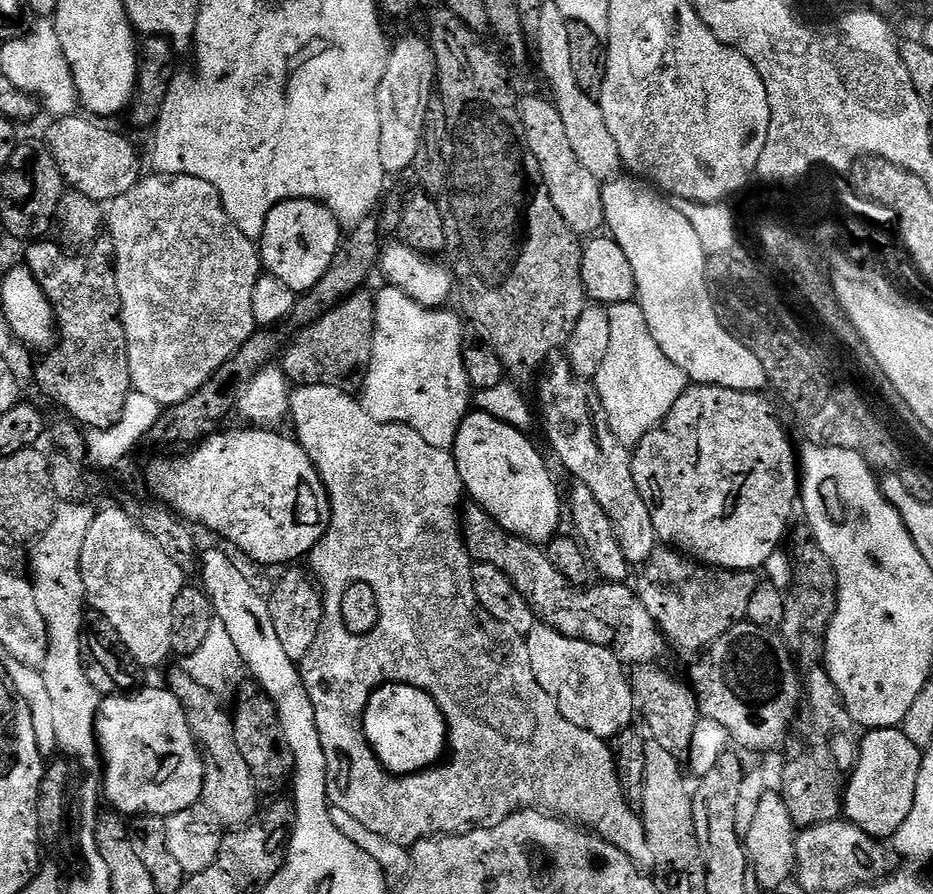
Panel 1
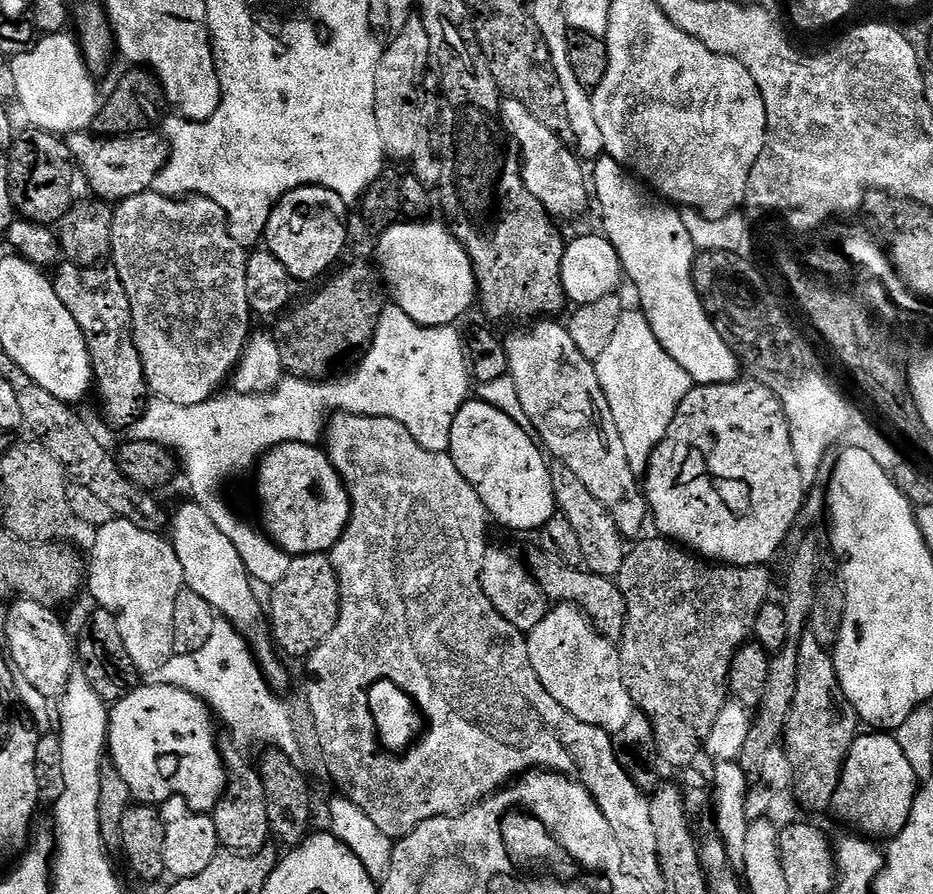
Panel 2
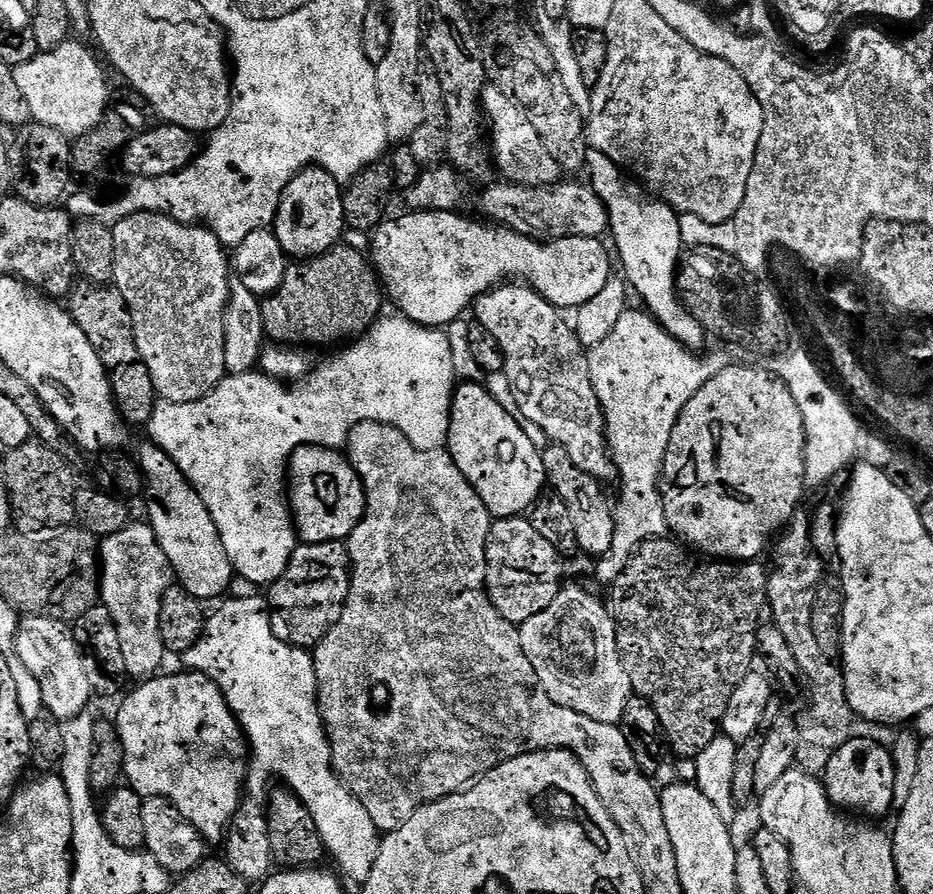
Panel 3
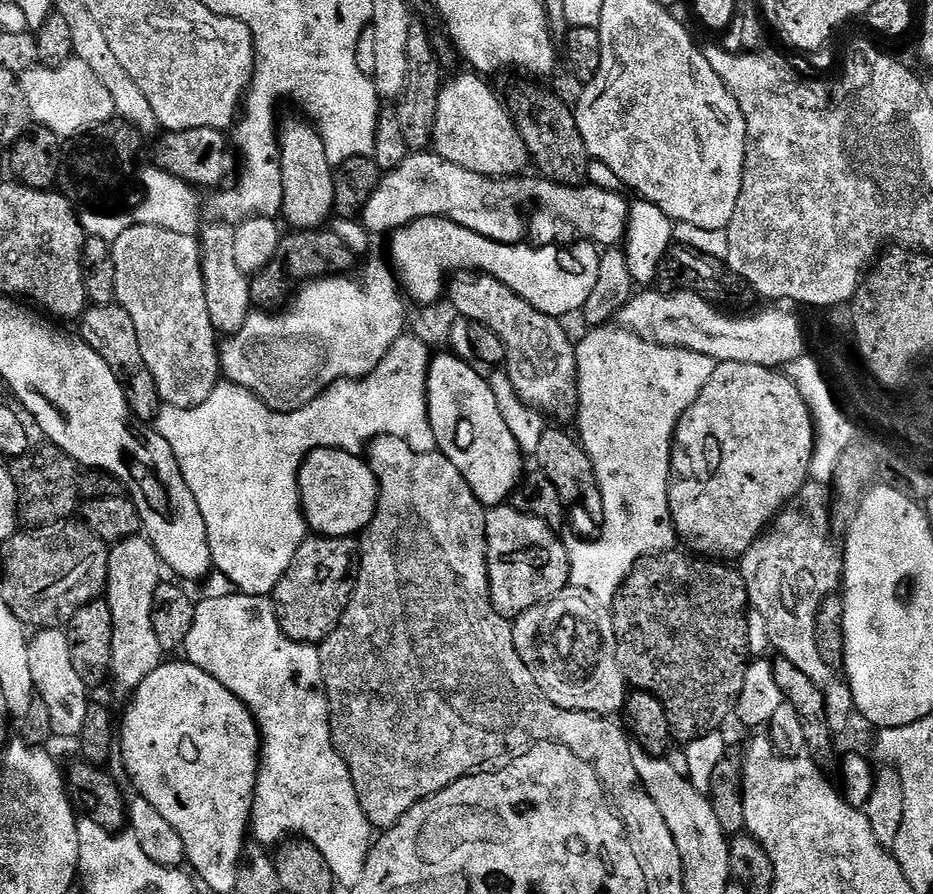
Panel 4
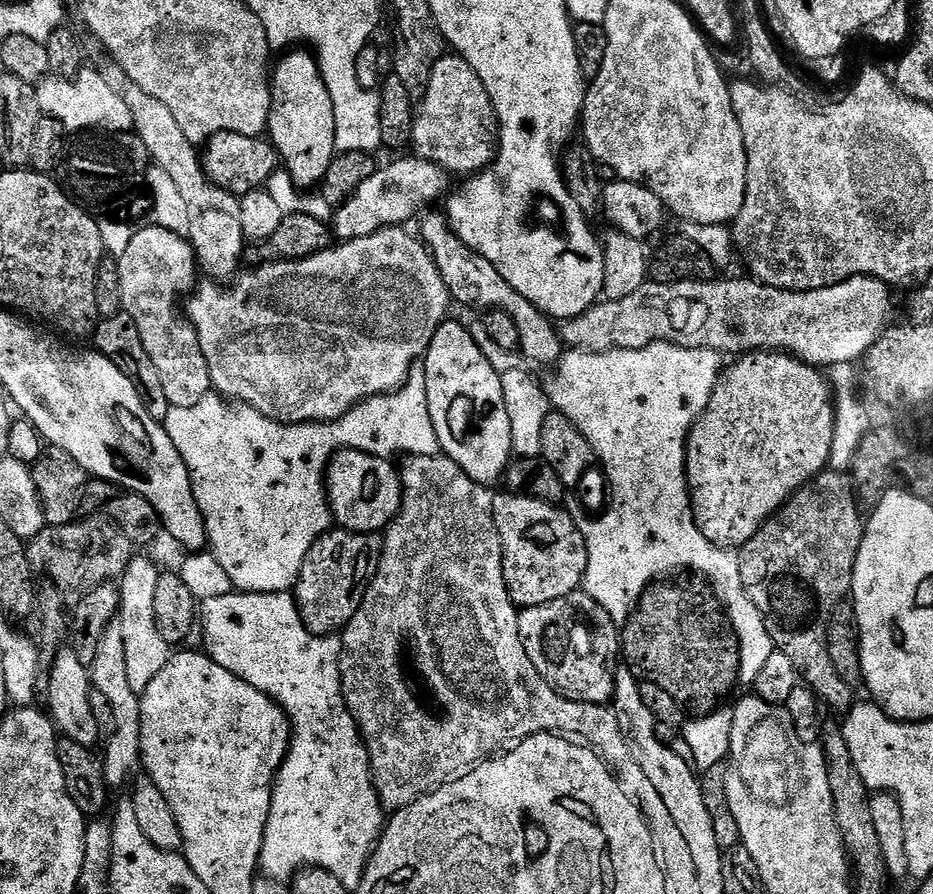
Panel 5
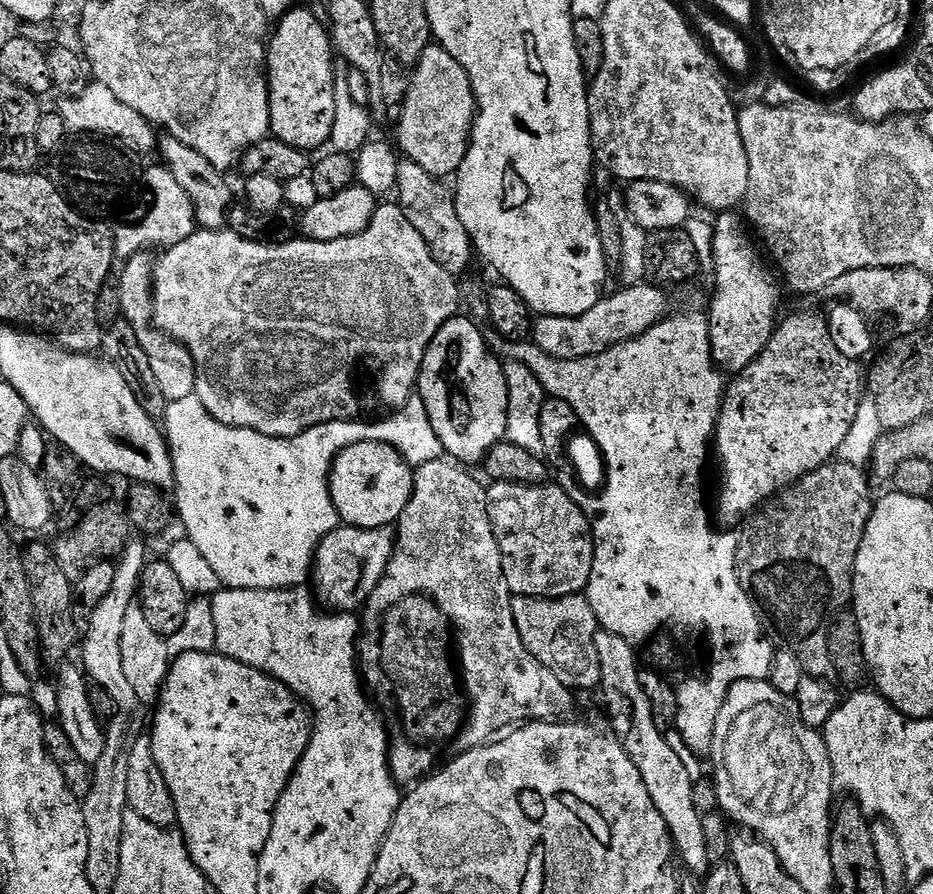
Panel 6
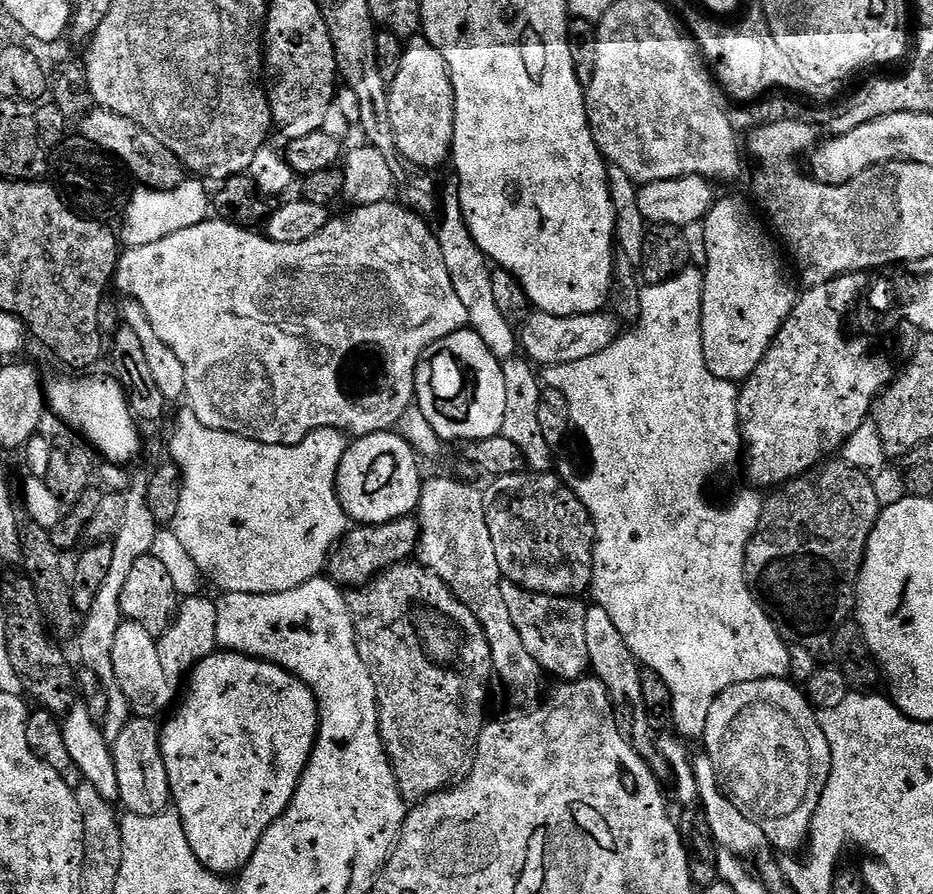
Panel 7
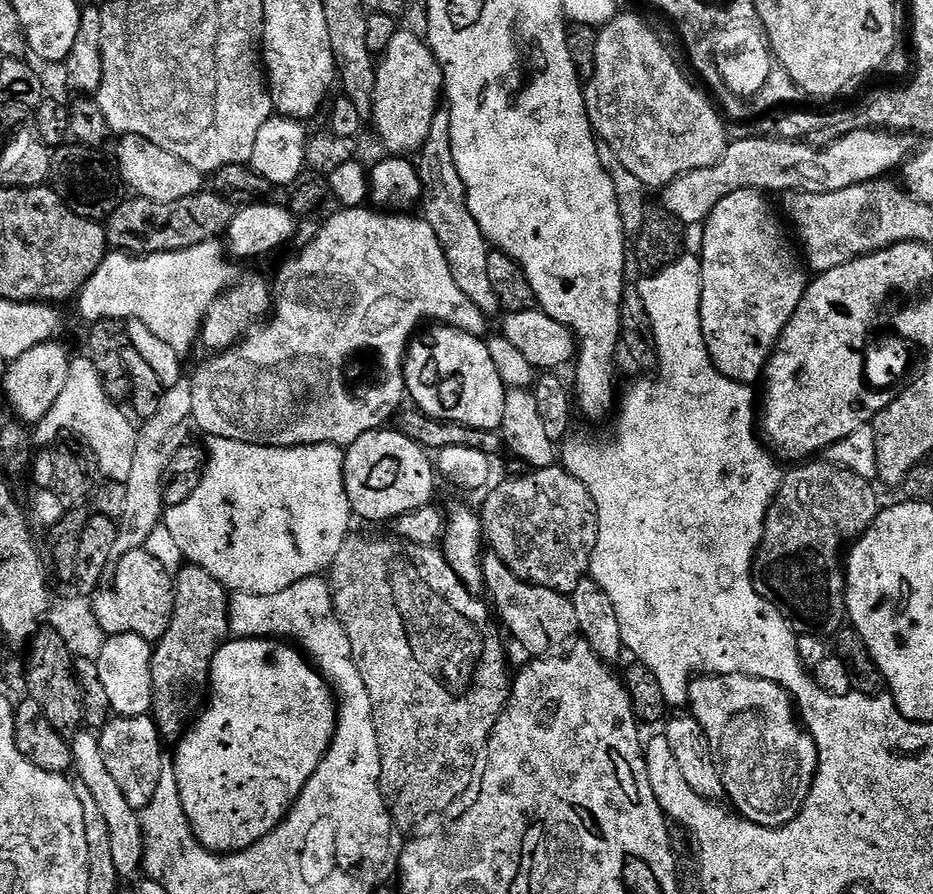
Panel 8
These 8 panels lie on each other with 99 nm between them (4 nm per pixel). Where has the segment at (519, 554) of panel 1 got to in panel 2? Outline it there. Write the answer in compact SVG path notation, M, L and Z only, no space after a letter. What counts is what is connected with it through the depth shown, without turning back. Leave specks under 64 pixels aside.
M532 552L526 556L526 564L530 569L532 579L540 587L545 597L552 602L573 604L605 634L623 633L626 623L626 609L624 595L620 592L620 585L615 579L607 576L595 576L592 572L580 566L569 566L559 559L547 556L544 552Z

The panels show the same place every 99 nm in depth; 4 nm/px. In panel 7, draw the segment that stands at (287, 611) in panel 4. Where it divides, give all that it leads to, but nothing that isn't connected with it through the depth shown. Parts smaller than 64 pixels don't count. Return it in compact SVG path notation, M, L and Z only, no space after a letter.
M415 515L391 520L388 524L366 524L344 533L344 539L332 549L326 565L327 575L345 590L355 590L379 576L393 564L407 561L420 540L420 521Z

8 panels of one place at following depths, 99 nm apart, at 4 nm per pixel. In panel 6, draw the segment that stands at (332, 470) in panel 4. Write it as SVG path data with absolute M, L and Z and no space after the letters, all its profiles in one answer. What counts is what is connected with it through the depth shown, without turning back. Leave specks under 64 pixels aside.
M358 442L339 452L328 476L328 489L341 521L350 528L395 525L412 497L412 473L398 450L382 442Z

